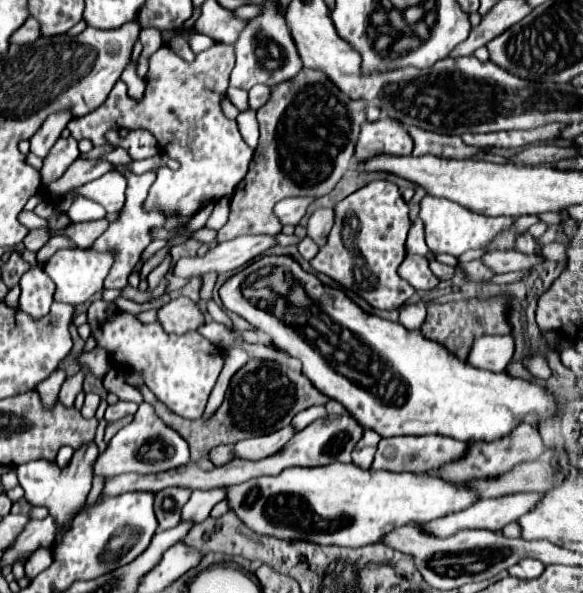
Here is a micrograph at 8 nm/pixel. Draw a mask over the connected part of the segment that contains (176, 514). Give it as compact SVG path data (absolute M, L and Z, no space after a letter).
M169 487L155 493L155 515L159 529L171 529L181 521L181 507L187 503L191 491L185 487Z

